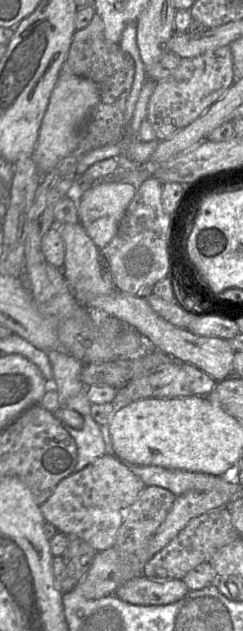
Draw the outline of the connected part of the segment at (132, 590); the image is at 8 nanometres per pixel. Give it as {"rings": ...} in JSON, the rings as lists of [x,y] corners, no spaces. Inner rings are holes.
{"rings":[[[141,576],[132,578],[121,585],[114,595],[134,605],[159,606],[177,602],[189,591],[181,579],[159,581]]]}

